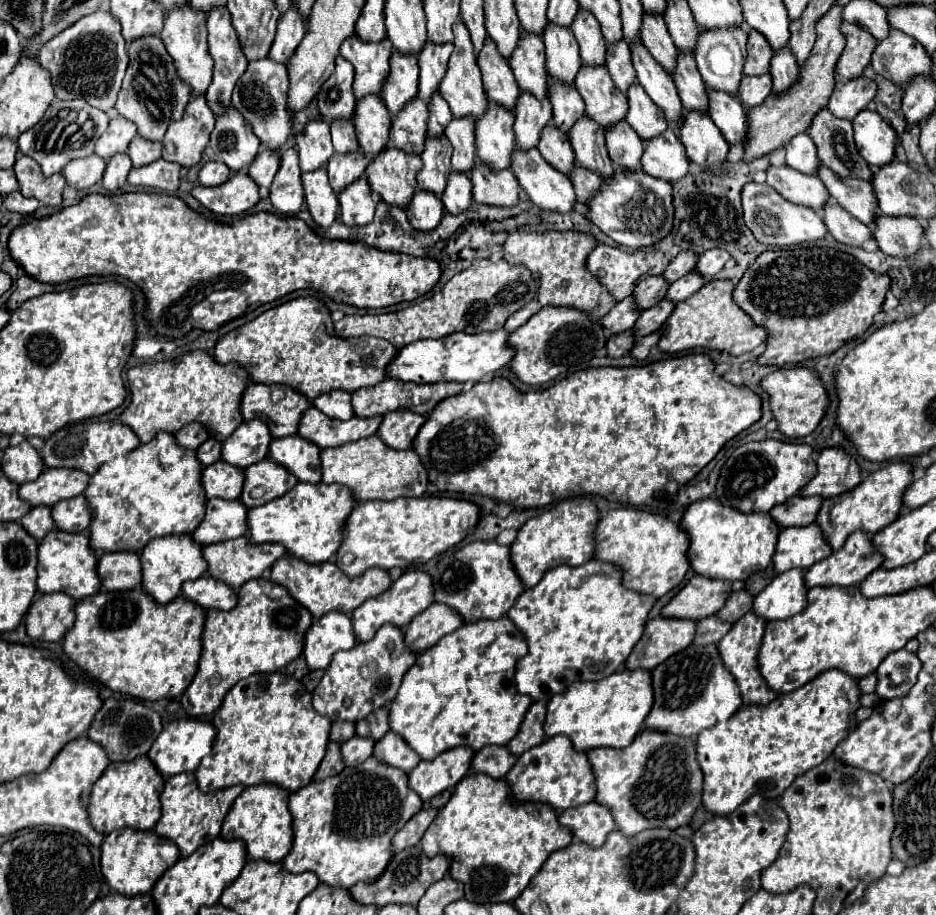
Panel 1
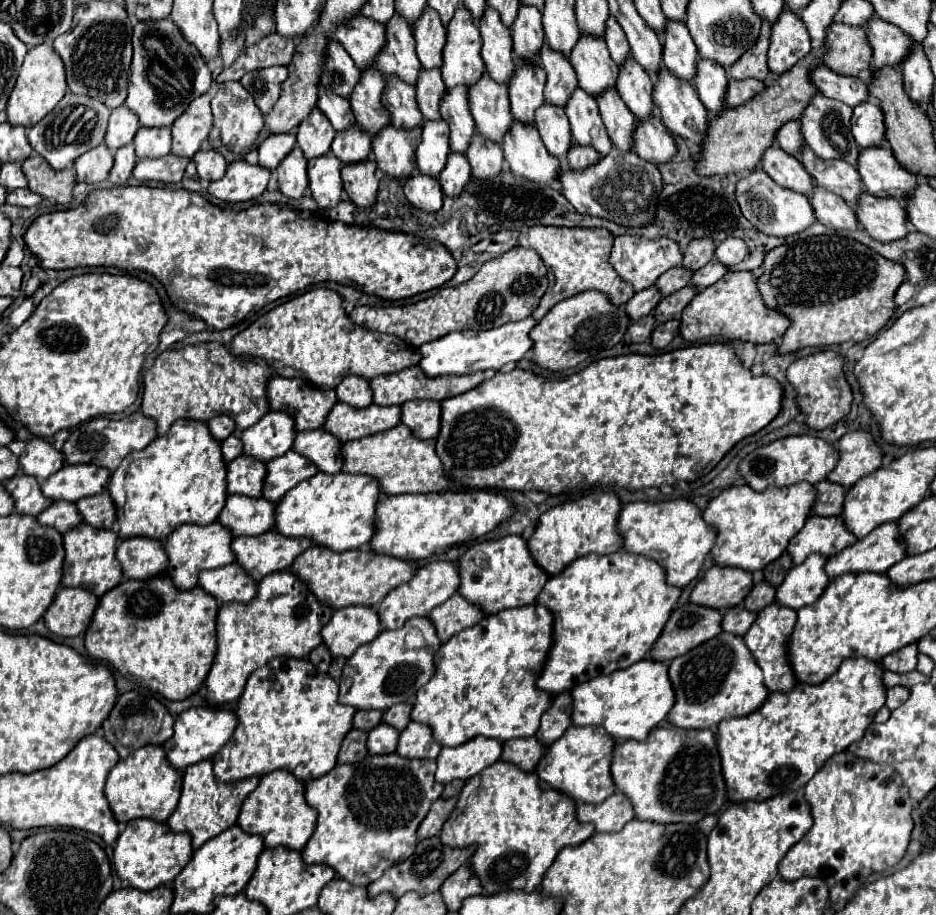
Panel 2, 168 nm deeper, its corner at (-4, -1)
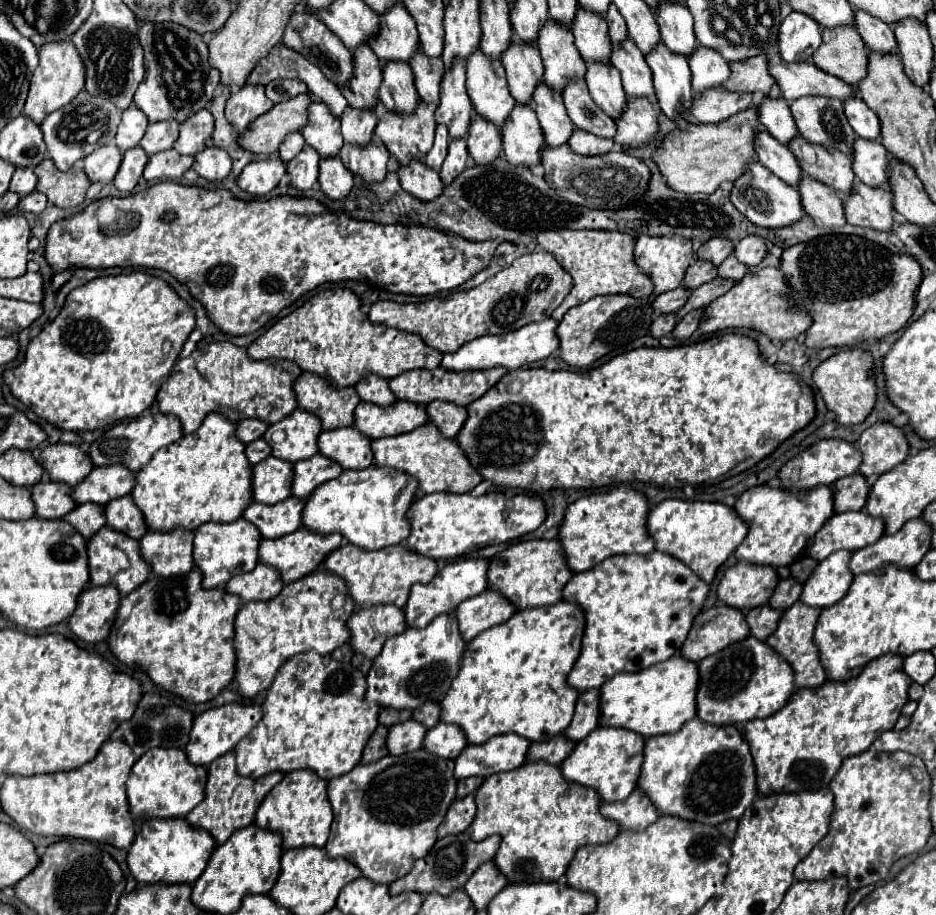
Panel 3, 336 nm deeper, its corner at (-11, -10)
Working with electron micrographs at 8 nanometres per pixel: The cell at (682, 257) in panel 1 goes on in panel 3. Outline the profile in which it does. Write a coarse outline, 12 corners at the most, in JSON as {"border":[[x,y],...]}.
{"border":[[726,238],[704,242],[696,256],[718,266],[732,254]]}

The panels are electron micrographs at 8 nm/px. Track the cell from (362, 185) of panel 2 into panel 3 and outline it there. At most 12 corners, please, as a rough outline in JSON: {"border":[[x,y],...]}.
{"border":[[344,144],[344,166],[364,184],[386,176],[388,150],[382,144]]}

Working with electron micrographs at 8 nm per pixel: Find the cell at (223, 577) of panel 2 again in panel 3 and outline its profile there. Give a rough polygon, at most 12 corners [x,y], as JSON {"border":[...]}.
{"border":[[258,564],[234,576],[226,592],[242,602],[270,600],[284,584],[274,568]]}

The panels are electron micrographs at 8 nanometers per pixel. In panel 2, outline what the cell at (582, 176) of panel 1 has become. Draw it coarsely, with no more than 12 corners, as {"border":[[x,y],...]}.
{"border":[[571,143],[569,167],[585,169],[601,159],[595,147]]}

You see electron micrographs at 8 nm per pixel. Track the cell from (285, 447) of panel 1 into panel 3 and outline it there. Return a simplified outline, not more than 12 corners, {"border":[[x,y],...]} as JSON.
{"border":[[352,428],[322,432],[318,450],[342,470],[372,466],[370,438]]}

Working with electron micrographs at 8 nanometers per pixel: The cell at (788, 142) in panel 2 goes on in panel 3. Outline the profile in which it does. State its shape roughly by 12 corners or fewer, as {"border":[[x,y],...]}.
{"border":[[784,98],[758,104],[762,126],[780,142],[798,136]]}

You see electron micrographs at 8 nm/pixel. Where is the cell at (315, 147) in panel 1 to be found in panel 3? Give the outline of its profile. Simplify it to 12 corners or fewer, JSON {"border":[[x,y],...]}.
{"border":[[320,100],[310,106],[302,136],[322,158],[344,144],[340,120]]}

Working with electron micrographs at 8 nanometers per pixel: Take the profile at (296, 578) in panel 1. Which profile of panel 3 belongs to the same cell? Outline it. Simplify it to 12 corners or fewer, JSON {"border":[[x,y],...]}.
{"border":[[344,544],[322,568],[346,580],[356,606],[402,608],[436,560],[400,544]]}

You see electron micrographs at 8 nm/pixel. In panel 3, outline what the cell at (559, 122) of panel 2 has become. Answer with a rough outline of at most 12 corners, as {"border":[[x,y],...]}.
{"border":[[540,84],[532,106],[546,144],[566,144],[576,126],[562,96]]}

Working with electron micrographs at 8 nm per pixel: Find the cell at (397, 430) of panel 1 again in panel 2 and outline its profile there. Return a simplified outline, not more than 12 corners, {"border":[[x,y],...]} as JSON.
{"border":[[403,403],[403,425],[431,439],[441,429],[441,403]]}

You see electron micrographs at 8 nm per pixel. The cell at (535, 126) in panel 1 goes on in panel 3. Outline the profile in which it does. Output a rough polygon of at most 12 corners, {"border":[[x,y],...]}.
{"border":[[512,42],[502,54],[508,86],[518,104],[530,104],[544,82],[534,44]]}

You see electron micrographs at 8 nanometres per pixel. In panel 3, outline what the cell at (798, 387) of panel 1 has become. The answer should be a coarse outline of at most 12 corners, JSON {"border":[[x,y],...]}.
{"border":[[840,350],[812,374],[840,426],[862,424],[876,402],[872,356]]}

